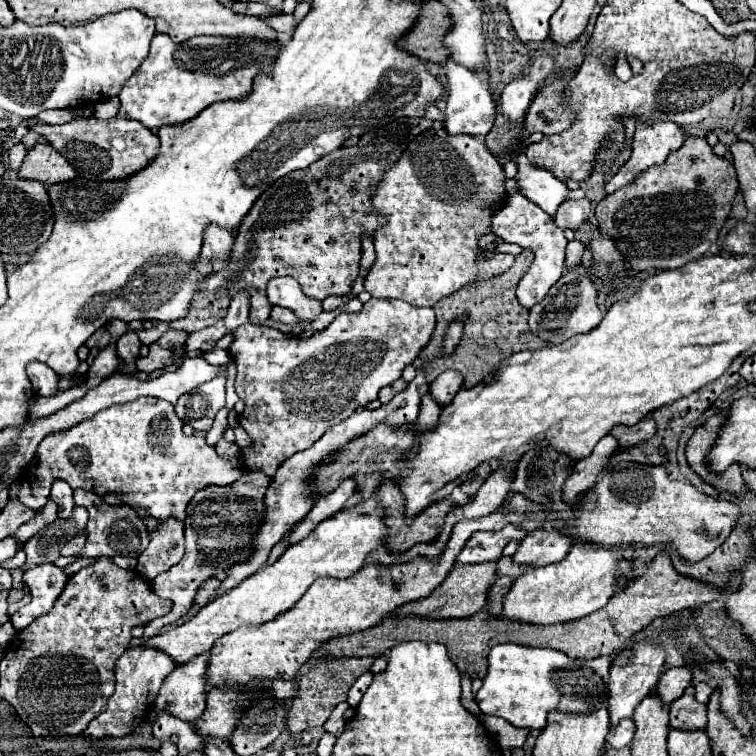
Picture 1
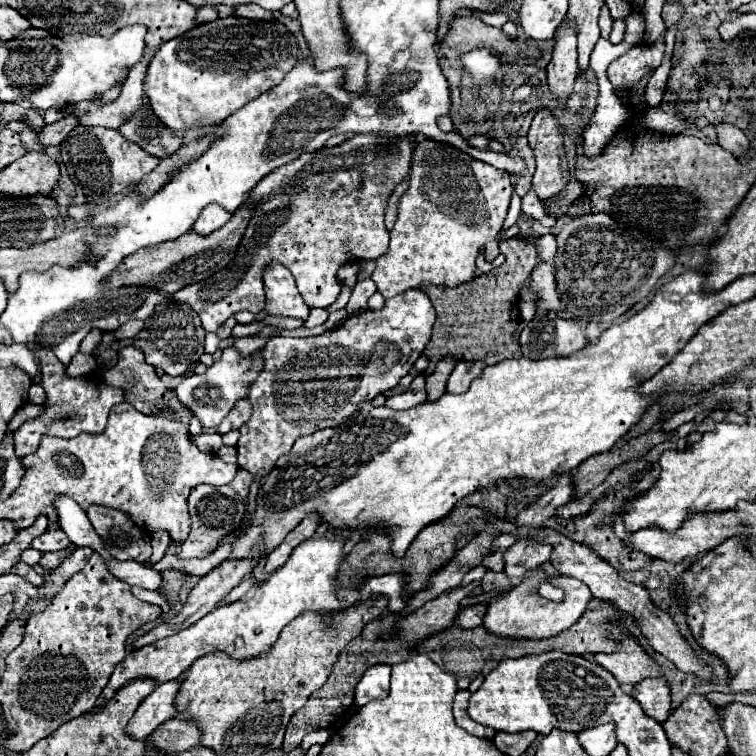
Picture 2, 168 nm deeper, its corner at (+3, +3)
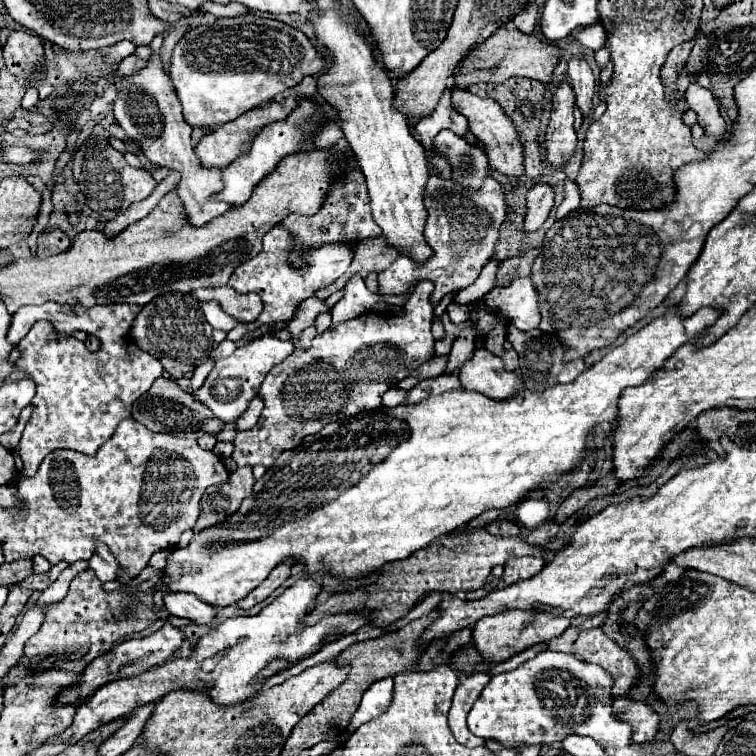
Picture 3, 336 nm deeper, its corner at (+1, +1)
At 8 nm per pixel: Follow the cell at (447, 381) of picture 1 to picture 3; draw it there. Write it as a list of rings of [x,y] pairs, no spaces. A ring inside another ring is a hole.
[[[480,348],[462,366],[460,382],[466,390],[480,392],[492,400],[514,398],[522,390],[522,378],[504,368],[502,358]]]

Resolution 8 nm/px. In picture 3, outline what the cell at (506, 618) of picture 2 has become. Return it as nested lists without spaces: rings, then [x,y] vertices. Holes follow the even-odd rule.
[[[508,610],[490,618],[482,618],[474,624],[472,628],[472,644],[476,646],[478,654],[490,662],[490,664],[498,664],[504,662],[508,658],[512,658],[514,654],[520,654],[522,650],[540,644],[540,642],[550,642],[552,638],[560,636],[568,626],[570,626],[570,618],[562,618],[562,616],[550,616],[546,612],[524,612],[524,610]]]

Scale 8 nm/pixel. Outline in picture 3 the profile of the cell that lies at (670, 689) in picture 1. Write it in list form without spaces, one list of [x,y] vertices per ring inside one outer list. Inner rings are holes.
[[[621,697],[612,702],[612,714],[632,726],[632,740],[636,744],[654,740],[658,732],[658,714],[652,712],[648,704]]]

